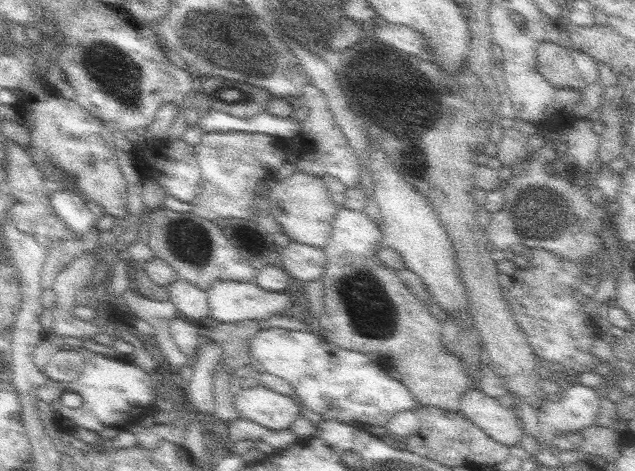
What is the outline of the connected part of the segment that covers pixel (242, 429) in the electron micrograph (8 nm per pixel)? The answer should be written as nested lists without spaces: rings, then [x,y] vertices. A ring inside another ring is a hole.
[[[245,417],[235,419],[233,423],[227,423],[227,433],[229,433],[229,445],[233,445],[235,441],[265,441],[273,451],[283,451],[287,447],[291,447],[293,443],[297,443],[297,437],[293,433],[293,429],[285,429],[285,431],[271,431],[265,429]]]

